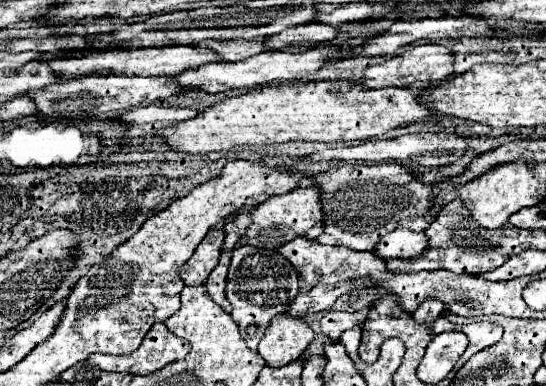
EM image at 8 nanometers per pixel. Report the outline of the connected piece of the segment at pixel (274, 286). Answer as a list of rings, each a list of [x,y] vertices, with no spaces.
[[[243,245],[233,251],[225,295],[233,305],[231,317],[239,325],[241,337],[253,351],[257,349],[265,329],[269,327],[269,321],[289,307],[289,301],[293,301],[297,291],[299,291],[299,273],[293,269],[293,265],[289,265],[285,257],[281,257],[281,253],[251,245]]]

